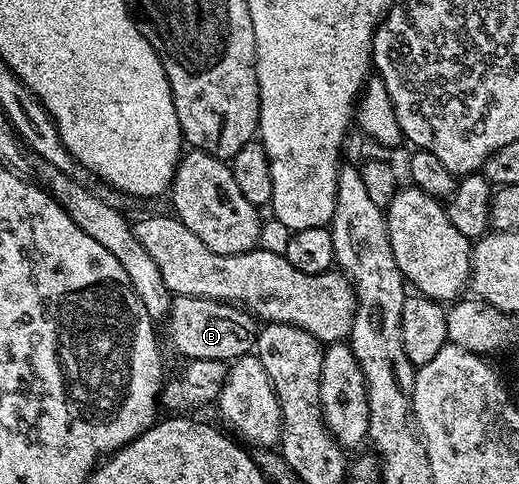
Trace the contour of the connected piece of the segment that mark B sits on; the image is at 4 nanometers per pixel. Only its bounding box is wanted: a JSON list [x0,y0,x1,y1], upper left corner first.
[164,296,260,363]

